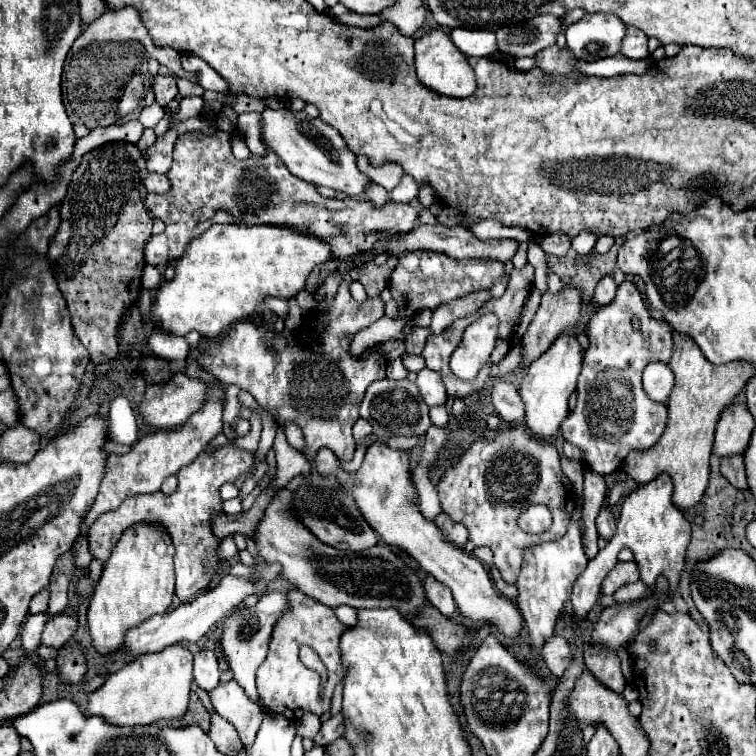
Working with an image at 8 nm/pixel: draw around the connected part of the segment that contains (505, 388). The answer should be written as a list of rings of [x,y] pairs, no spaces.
[[[495,379],[493,383],[493,405],[497,415],[505,421],[523,421],[525,417],[525,403],[521,411],[521,397],[513,383],[505,379]]]

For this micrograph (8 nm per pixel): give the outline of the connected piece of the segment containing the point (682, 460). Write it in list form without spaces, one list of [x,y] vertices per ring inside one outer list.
[[[673,333],[673,355],[667,361],[675,375],[673,391],[667,399],[667,427],[663,437],[647,451],[631,451],[623,461],[623,471],[631,475],[637,485],[653,481],[659,473],[667,473],[673,481],[673,505],[681,511],[697,505],[709,481],[709,457],[713,447],[715,425],[721,411],[741,393],[751,379],[753,369],[745,361],[731,361],[725,365],[711,365],[693,339]]]

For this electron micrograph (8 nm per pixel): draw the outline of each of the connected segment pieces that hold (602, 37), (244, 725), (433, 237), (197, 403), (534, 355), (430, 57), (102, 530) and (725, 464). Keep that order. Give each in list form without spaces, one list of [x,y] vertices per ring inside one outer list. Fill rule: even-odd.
[[[589,13],[577,23],[569,25],[567,45],[577,59],[595,61],[617,55],[625,37],[625,23],[611,13]]]
[[[235,681],[219,683],[209,693],[209,699],[211,699],[213,709],[223,719],[233,723],[243,745],[251,747],[251,743],[255,741],[255,735],[259,731],[261,719],[263,719],[263,709],[257,703],[253,703]]]
[[[421,225],[413,231],[409,231],[407,235],[397,235],[391,239],[387,253],[389,255],[399,255],[407,249],[429,249],[429,251],[437,251],[437,253],[445,253],[453,259],[497,259],[501,263],[507,263],[515,257],[517,249],[519,249],[519,241],[513,239],[487,239],[481,241],[477,239],[469,229],[461,229],[461,227],[443,227],[443,225]]]
[[[175,373],[169,383],[161,385],[149,385],[145,391],[145,399],[139,405],[139,413],[143,419],[159,429],[175,429],[185,423],[193,413],[197,413],[207,399],[207,385],[201,379],[187,377],[185,373]]]
[[[549,271],[549,293],[553,293],[553,295],[549,295],[549,293],[543,295],[541,305],[539,305],[533,321],[531,321],[527,333],[523,335],[523,341],[521,341],[521,345],[523,345],[523,361],[521,361],[519,369],[529,367],[535,359],[539,359],[547,351],[547,347],[551,347],[551,343],[557,339],[557,335],[565,327],[571,327],[571,325],[577,323],[579,309],[581,309],[581,295],[577,295],[577,291],[569,291],[569,287],[565,287],[565,291],[561,291],[561,289],[563,289],[561,279],[557,279],[557,275],[553,275],[553,271]],[[559,291],[561,291],[561,295],[557,295]]]
[[[433,29],[415,41],[415,69],[421,85],[445,97],[469,97],[475,93],[475,73],[467,63],[467,57],[453,45],[447,33]]]
[[[223,445],[223,447],[215,449],[213,453],[203,451],[189,467],[183,467],[177,473],[179,487],[173,495],[165,495],[165,493],[133,495],[133,497],[125,499],[125,503],[121,503],[119,509],[101,515],[93,523],[93,527],[89,527],[89,531],[87,531],[89,533],[89,551],[91,551],[93,559],[97,559],[105,565],[105,561],[109,559],[119,537],[129,527],[133,527],[137,523],[161,525],[169,533],[169,537],[175,545],[175,577],[177,577],[175,595],[183,603],[189,603],[195,595],[205,591],[211,585],[213,577],[217,575],[217,567],[219,567],[217,547],[219,547],[221,539],[215,537],[211,523],[213,523],[215,515],[223,513],[223,509],[221,509],[223,499],[219,495],[219,487],[223,483],[235,483],[241,475],[249,473],[253,467],[255,467],[255,455],[237,445]]]
[[[731,455],[731,457],[725,457],[725,459],[719,459],[719,471],[733,487],[737,487],[737,489],[747,487],[747,475],[745,475],[741,455]]]

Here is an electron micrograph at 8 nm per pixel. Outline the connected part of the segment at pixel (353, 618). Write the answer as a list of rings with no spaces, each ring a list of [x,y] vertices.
[[[337,607],[335,609],[335,615],[347,625],[347,627],[355,627],[357,625],[357,609],[353,609],[353,607]]]

